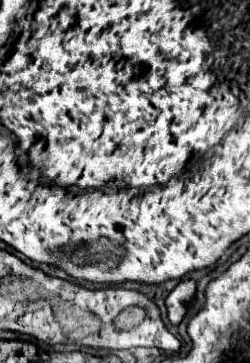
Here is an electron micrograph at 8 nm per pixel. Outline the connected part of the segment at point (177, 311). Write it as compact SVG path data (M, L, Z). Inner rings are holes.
M181 280L173 290L171 294L167 296L165 300L165 306L167 306L167 318L171 324L179 324L185 316L185 306L189 304L189 300L193 298L195 294L195 280Z

